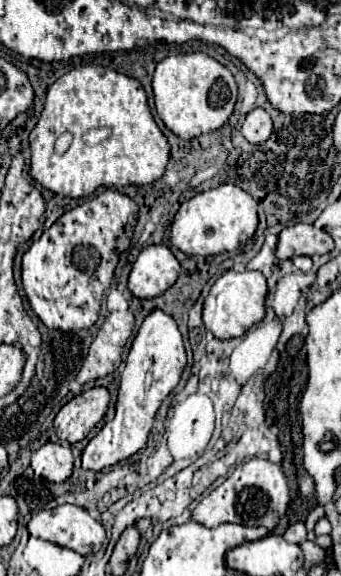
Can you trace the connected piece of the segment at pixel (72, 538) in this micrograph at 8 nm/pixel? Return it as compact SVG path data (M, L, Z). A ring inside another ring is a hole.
M63 504L53 510L41 510L29 520L31 536L67 546L83 556L97 552L105 542L105 528L89 516L85 508Z

